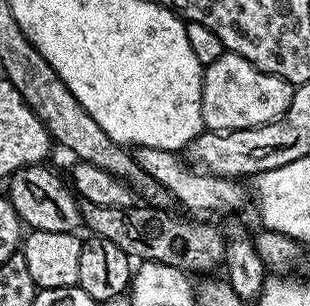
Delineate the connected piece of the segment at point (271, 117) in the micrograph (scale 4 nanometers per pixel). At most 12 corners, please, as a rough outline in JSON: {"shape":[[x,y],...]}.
{"shape":[[225,50],[204,69],[205,129],[286,114],[288,81]]}

